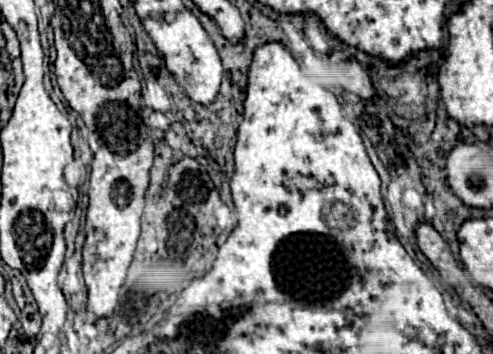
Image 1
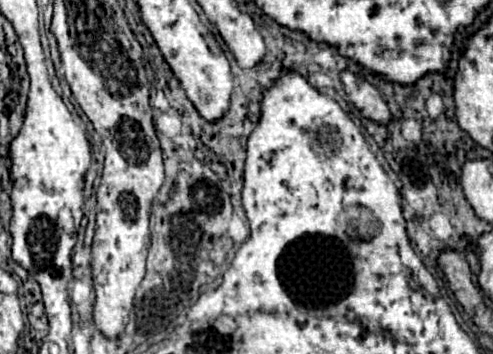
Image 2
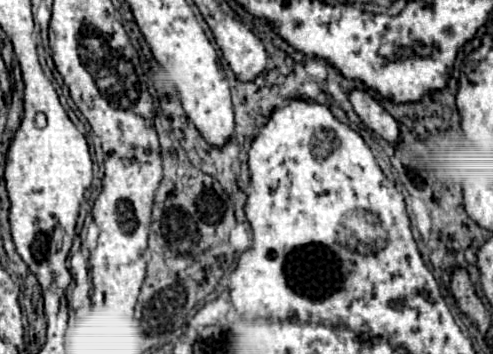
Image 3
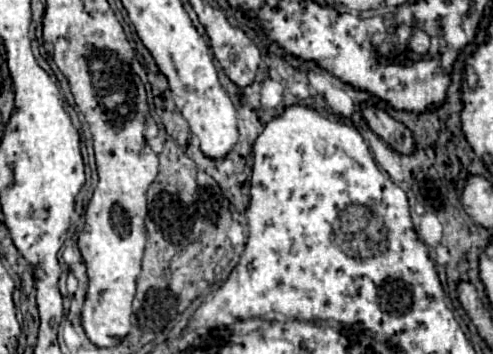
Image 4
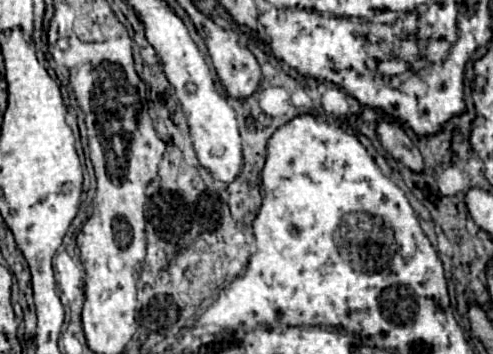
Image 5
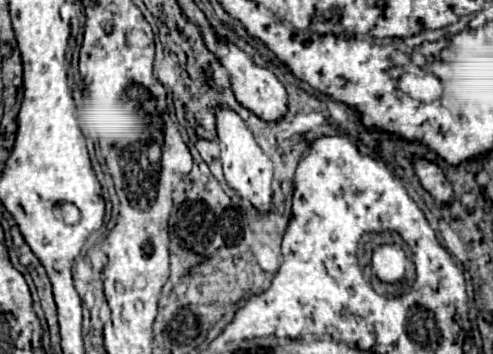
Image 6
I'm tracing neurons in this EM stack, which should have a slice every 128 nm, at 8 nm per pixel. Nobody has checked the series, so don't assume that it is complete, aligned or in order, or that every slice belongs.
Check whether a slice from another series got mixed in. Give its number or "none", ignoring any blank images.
none

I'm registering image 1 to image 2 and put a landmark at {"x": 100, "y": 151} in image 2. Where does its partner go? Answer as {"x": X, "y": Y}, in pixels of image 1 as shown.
{"x": 89, "y": 146}

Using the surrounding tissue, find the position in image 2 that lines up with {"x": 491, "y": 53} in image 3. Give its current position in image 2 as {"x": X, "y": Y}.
{"x": 492, "y": 52}

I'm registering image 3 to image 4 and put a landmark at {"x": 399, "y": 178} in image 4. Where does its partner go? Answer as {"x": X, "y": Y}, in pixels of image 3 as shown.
{"x": 405, "y": 186}

